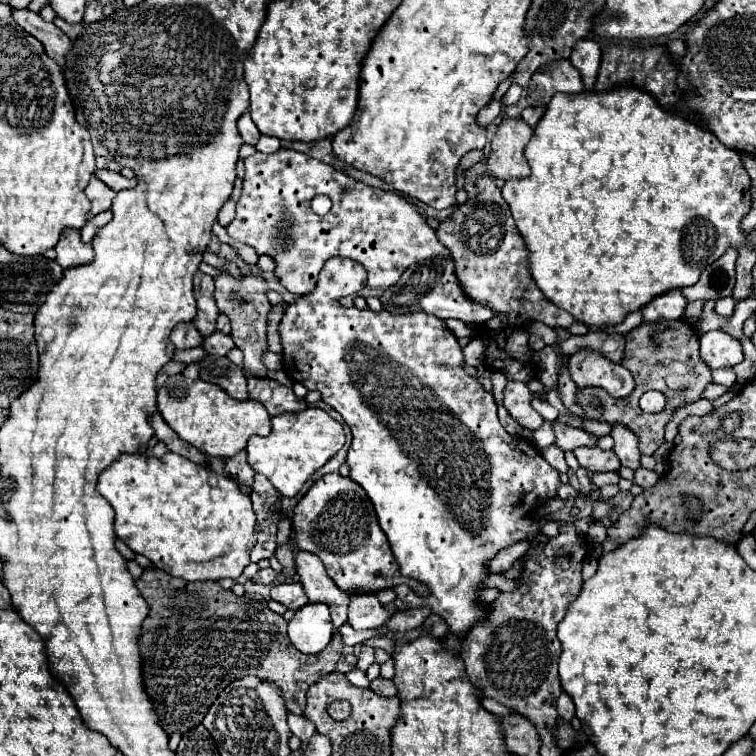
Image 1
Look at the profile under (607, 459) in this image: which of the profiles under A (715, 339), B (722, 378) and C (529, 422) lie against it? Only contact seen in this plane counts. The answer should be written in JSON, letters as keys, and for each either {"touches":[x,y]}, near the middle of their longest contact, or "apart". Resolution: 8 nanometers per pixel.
{"A":"apart","B":"apart","C":"apart"}

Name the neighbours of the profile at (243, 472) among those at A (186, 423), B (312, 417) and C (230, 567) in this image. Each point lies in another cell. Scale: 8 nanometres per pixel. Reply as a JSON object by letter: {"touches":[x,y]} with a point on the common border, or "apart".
{"A":{"touches":[235,454]},"B":{"touches":[249,462]},"C":{"touches":[237,483]}}

